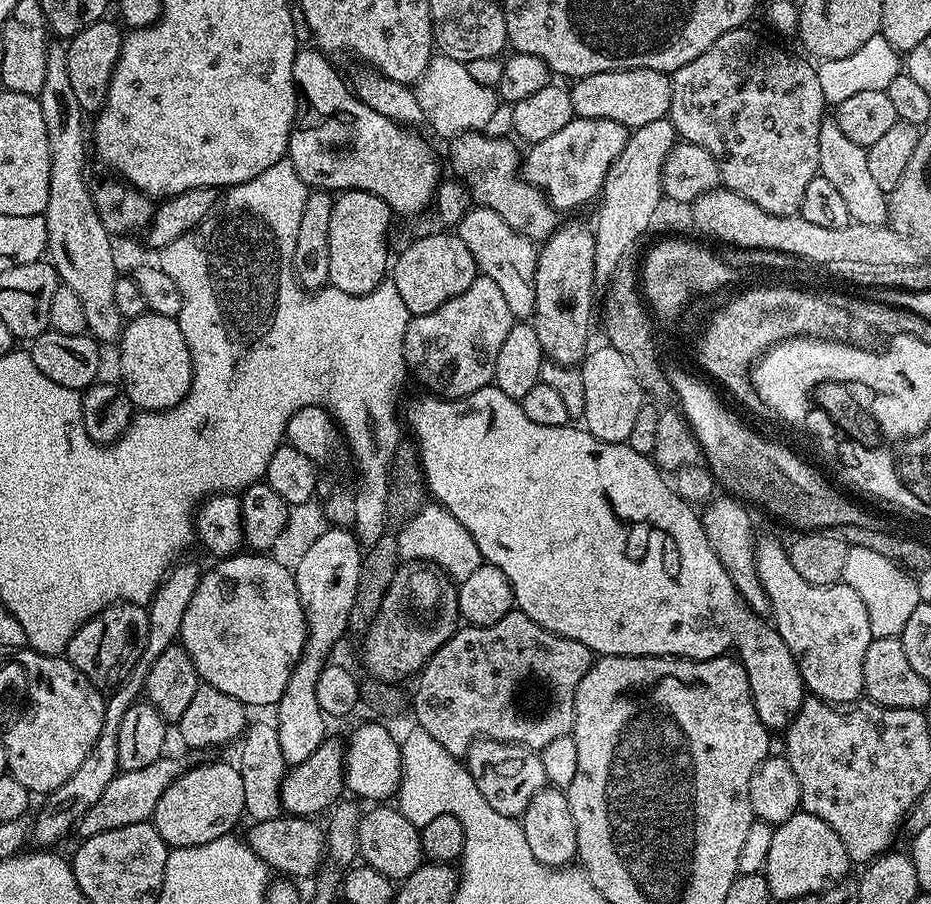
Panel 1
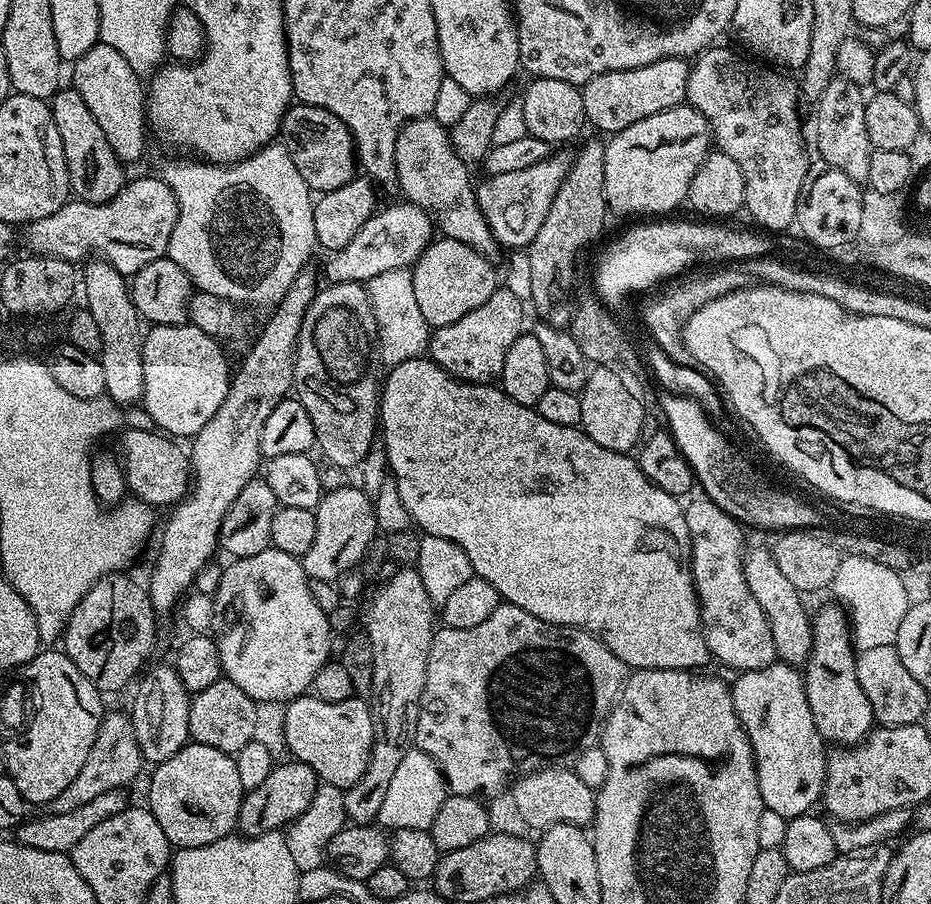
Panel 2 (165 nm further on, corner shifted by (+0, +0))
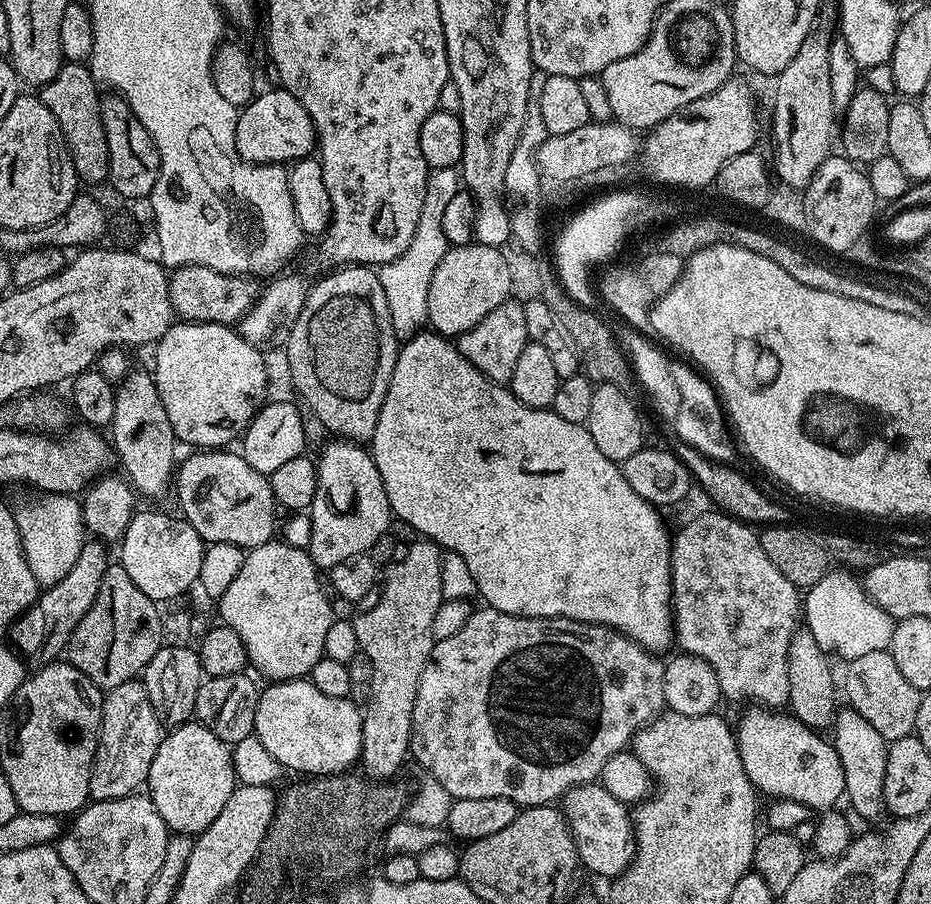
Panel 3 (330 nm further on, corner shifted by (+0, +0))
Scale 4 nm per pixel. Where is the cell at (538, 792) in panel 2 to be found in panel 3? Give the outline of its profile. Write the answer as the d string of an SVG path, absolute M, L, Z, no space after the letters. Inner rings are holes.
M599 782L579 784L577 788L571 788L562 797L562 811L568 820L568 829L576 840L576 849L580 854L581 865L589 868L596 876L609 876L615 878L621 876L630 866L632 855L636 853L636 833L632 830L632 816L629 805L623 804L614 794L604 789Z

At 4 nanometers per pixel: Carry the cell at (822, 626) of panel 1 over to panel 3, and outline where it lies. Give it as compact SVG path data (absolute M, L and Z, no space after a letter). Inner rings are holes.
M844 706L836 713L835 721L830 729L830 742L836 747L838 758L842 762L842 774L844 775L844 796L846 800L852 803L852 808L864 820L880 820L886 816L886 809L884 806L884 783L886 782L886 758L888 757L889 741L882 738L882 734L878 734L878 730L874 730L874 726L870 726L870 722L866 722L866 718L862 718L862 714L858 714L851 706Z

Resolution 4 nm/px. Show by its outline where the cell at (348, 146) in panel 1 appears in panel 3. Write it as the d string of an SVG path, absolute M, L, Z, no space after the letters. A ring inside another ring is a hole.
M282 86L275 87L253 96L236 118L236 153L253 166L288 166L309 159L317 151L316 127L310 114L306 114L306 106Z

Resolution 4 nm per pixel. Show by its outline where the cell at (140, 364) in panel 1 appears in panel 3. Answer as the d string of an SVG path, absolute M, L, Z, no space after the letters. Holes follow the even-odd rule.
M191 322L173 323L172 327L166 330L164 337L155 341L155 348L156 368L154 367L154 379L158 386L158 394L162 398L162 406L166 406L166 414L170 417L170 426L174 426L174 434L177 441L181 445L193 444L191 447L196 450L220 450L225 446L231 445L228 443L235 436L236 439L243 437L244 431L250 426L250 422L266 403L264 395L268 392L268 368L264 365L265 353L250 342L246 342L246 338L242 338L235 327L227 324L193 324Z

